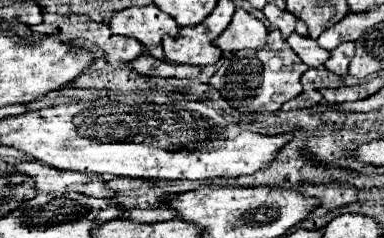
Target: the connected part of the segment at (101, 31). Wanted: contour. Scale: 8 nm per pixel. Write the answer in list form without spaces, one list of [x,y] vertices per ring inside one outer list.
[[[97,25],[93,31],[93,43],[105,53],[107,65],[121,67],[131,61],[135,61],[139,55],[143,55],[143,45],[135,41],[133,37],[113,35],[107,25]]]

